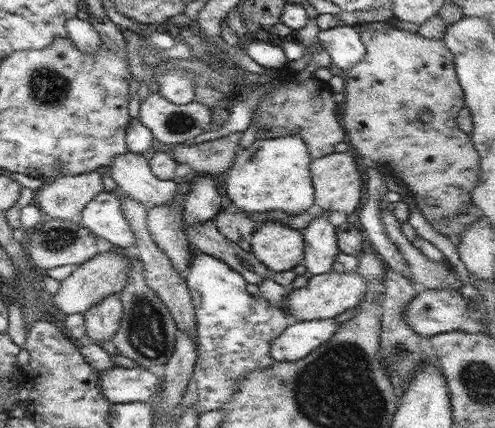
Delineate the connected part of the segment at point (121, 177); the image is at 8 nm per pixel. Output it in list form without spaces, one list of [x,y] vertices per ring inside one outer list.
[[[128,150],[124,154],[115,156],[114,163],[110,165],[110,168],[112,179],[114,179],[118,188],[126,193],[128,197],[136,199],[138,203],[144,206],[147,212],[154,207],[170,203],[170,201],[176,197],[177,180],[158,180],[158,178],[152,174],[149,162],[146,161],[146,158],[140,153],[133,153]]]

